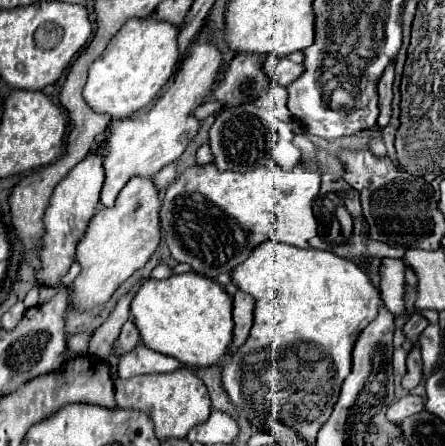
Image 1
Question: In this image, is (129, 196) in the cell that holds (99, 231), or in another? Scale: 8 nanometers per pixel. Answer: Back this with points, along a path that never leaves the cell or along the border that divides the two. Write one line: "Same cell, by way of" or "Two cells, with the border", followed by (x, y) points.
Same cell, by way of (117, 214)

